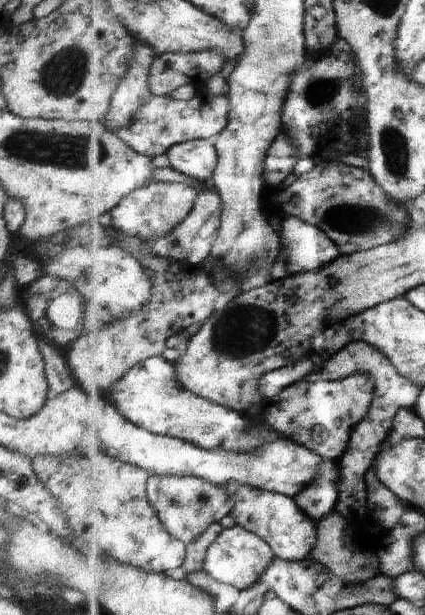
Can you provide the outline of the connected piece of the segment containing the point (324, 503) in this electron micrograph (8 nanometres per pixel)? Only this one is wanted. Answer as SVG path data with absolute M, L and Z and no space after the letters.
M325 461L325 473L330 479L323 479L321 482L307 487L295 497L297 505L314 518L316 521L325 519L327 515L334 513L340 493L338 489L338 469L341 466L339 461Z

